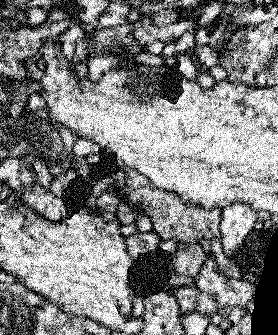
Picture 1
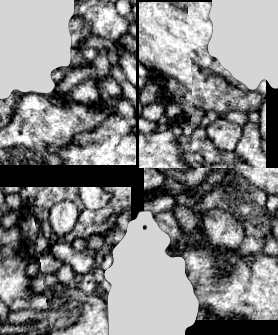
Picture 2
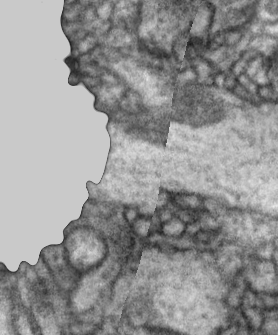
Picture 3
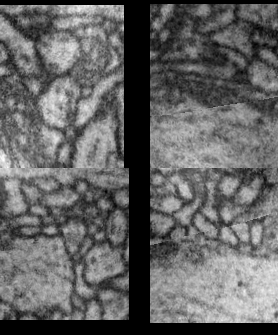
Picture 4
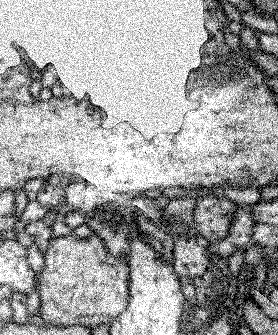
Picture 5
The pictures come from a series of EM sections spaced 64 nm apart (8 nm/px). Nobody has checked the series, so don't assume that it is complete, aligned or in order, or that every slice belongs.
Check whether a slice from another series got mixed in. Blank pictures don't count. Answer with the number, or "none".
none

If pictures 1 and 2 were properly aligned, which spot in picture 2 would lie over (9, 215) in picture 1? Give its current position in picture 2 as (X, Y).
(189, 241)

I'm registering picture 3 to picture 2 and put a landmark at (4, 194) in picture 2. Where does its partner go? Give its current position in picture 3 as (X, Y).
(111, 3)

